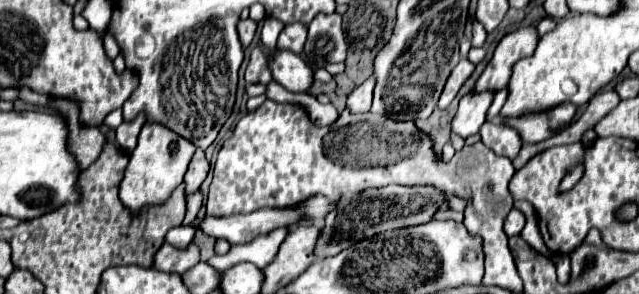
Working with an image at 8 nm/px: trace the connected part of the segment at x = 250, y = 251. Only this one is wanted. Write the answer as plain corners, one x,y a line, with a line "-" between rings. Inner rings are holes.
278,227
276,231
256,235
256,239
252,239
252,243
230,245
230,251
226,255
214,255
208,263
218,271
226,271
228,267
234,267
244,261
256,263
260,269
264,269
276,257
276,249
280,249
280,243
284,243
286,235
288,235
288,229

